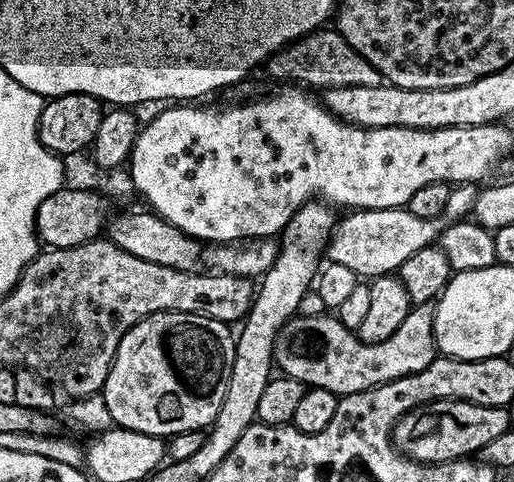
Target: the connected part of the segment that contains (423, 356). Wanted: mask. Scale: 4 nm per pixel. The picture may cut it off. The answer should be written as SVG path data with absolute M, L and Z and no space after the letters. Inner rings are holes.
M431 304L413 307L406 315L406 319L402 319L402 327L398 327L398 331L394 331L394 335L390 339L377 345L361 341L353 330L347 329L340 322L339 316L327 317L327 312L321 312L314 314L313 317L303 317L303 315L291 317L278 331L276 342L272 348L275 368L283 376L292 377L305 387L334 391L337 395L366 391L391 381L397 381L411 373L422 371L438 356L436 336L432 333L432 320L436 310Z

